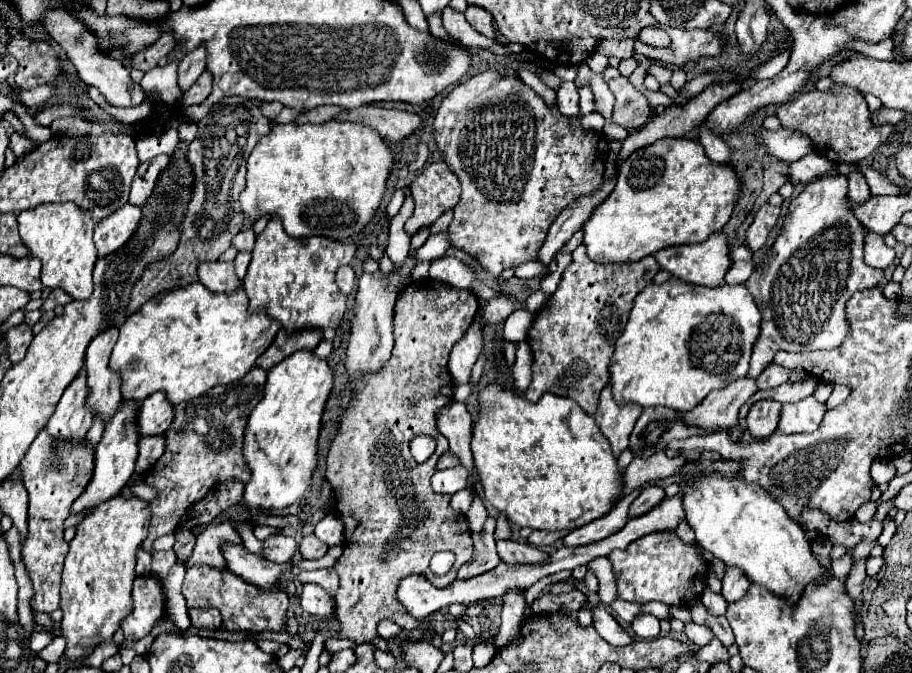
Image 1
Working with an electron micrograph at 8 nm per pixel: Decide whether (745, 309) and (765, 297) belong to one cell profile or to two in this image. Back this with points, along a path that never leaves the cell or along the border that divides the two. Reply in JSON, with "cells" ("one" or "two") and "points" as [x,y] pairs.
{"cells":"two","points":[[742,284],[753,295],[762,316],[760,334],[756,343],[753,344],[749,371],[746,377]]}

